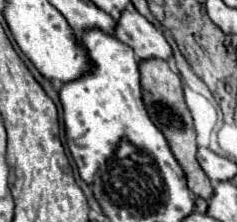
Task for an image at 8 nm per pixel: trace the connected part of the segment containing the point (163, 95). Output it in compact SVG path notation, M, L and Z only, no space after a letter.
M149 59L149 61L141 61L139 63L139 71L141 71L141 87L143 87L143 101L145 107L151 115L151 121L163 131L163 135L167 137L173 155L177 157L179 165L183 167L185 175L187 175L187 185L193 191L195 197L201 199L211 199L213 197L213 185L207 179L205 171L199 167L197 163L197 133L193 127L193 117L191 111L185 103L183 97L183 81L179 73L173 73L167 65L167 61L161 59Z

